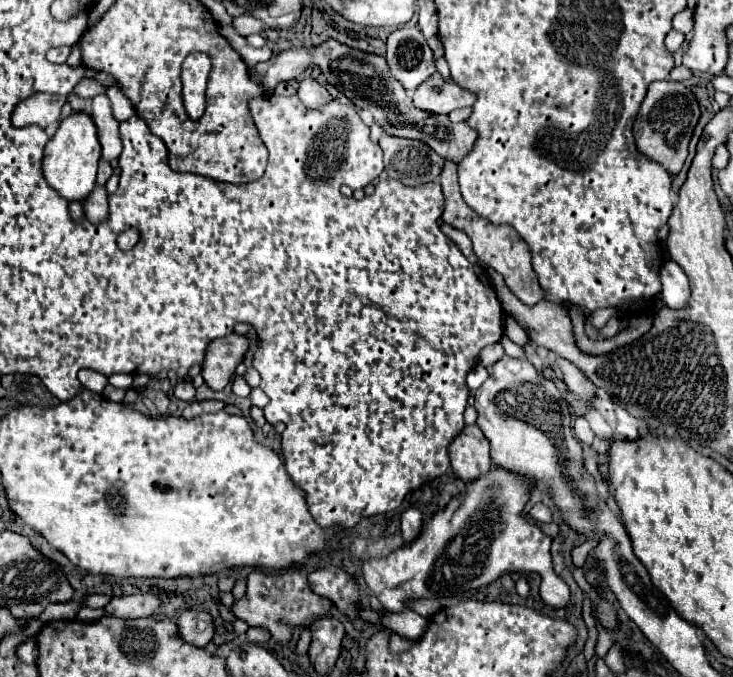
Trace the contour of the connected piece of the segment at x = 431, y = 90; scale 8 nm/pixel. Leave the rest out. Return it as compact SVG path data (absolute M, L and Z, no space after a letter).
M439 72L413 92L413 106L429 114L449 114L457 108L473 106L473 102L475 94L459 88L455 82L445 82Z

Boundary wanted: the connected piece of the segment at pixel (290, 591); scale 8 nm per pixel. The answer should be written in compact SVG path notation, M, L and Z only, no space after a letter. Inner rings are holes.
M287 570L279 572L251 572L247 594L241 600L233 602L231 612L245 620L249 626L261 626L269 628L273 640L287 644L291 640L291 630L297 626L305 626L309 620L315 620L317 616L327 616L331 612L333 604L317 594L313 594L307 586L307 574L301 570ZM281 596L281 598L275 598Z

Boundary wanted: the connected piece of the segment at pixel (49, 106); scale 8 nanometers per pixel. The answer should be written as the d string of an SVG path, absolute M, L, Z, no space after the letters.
M37 92L31 98L23 100L13 112L13 126L29 126L37 124L41 128L49 124L59 124L61 106L65 104L65 96Z

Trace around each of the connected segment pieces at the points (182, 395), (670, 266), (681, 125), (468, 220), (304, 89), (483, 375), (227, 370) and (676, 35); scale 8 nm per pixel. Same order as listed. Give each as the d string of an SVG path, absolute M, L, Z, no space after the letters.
M181 380L181 382L177 382L177 386L173 388L173 394L175 394L175 398L189 402L189 400L193 400L193 396L195 396L195 388L193 388L191 382Z
M665 262L663 268L659 270L659 278L661 278L663 302L669 308L683 308L691 294L689 280L687 280L683 268L677 262Z
M653 82L641 104L637 120L633 124L635 144L649 160L659 162L671 176L677 176L687 158L687 146L701 116L695 94L681 82Z
M445 162L443 170L440 174L440 183L443 186L443 194L445 194L445 212L443 212L443 222L451 224L453 228L459 228L463 230L471 242L473 242L473 250L477 254L477 258L497 270L509 290L523 302L523 304L537 304L539 300L543 300L543 290L537 282L537 274L531 266L531 252L529 252L529 246L525 244L525 240L519 238L519 234L509 226L509 224L491 224L489 220L483 220L481 216L477 216L467 204L465 200L461 198L461 192L459 192L459 184L457 184L457 164L453 162Z
M305 76L305 78L299 82L297 94L299 94L299 98L303 100L303 104L305 104L305 106L311 106L311 108L323 106L323 102L329 102L329 100L331 100L331 96L329 96L329 92L325 90L325 86L321 86L321 84L319 84L315 78L311 78L311 76Z
M479 364L467 374L467 386L469 386L469 390L477 390L485 380L487 380L487 370L483 366L479 366Z
M229 334L223 338L215 338L205 352L205 360L203 360L203 370L201 376L205 380L205 384L211 390L223 390L229 380L233 378L233 372L237 368L237 364L241 364L243 354L249 348L249 340L245 336L237 336L237 334Z
M671 30L671 32L667 34L667 38L665 38L665 46L667 46L667 50L669 50L669 52L675 52L675 50L679 50L679 48L681 48L683 40L685 40L685 36L683 36L681 32Z

